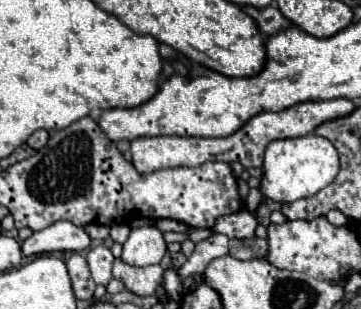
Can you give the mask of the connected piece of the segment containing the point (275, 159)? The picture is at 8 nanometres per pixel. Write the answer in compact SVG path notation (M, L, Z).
M310 133L294 139L278 139L266 147L260 191L272 201L292 203L296 199L310 197L328 183L332 183L338 173L338 167L338 151L324 137Z

